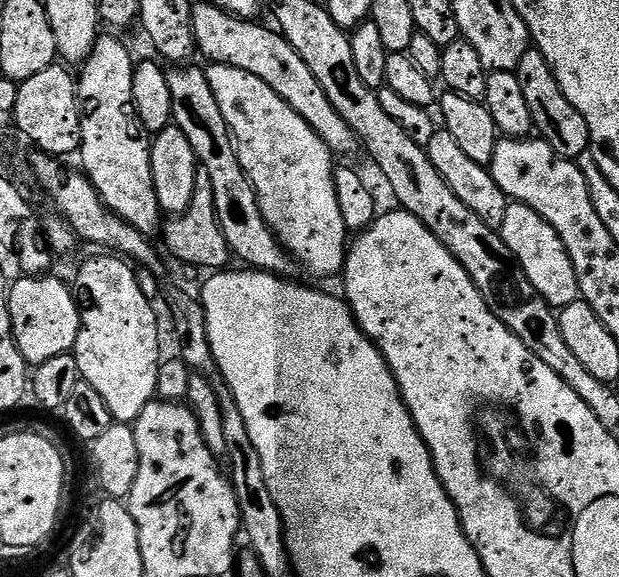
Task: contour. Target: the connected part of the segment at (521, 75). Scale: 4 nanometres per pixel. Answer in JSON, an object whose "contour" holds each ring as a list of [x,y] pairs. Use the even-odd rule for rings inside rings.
{"contour":[[[529,47],[526,55],[522,55],[522,63],[514,71],[518,83],[522,83],[522,96],[526,98],[526,107],[530,107],[530,115],[535,132],[558,155],[578,159],[583,153],[589,152],[592,140],[590,131],[586,127],[586,119],[582,119],[580,112],[566,99],[550,63],[541,55],[540,50],[535,47]]]}

